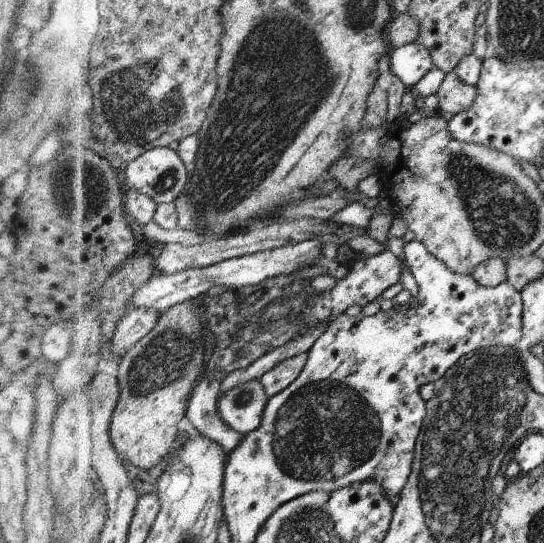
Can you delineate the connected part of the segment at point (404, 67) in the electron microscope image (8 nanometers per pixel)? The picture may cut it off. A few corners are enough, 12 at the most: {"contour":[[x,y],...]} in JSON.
{"contour":[[417,41],[390,53],[389,71],[413,90],[434,67]]}

